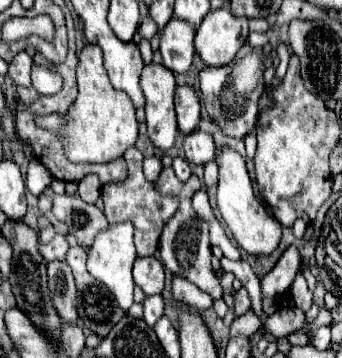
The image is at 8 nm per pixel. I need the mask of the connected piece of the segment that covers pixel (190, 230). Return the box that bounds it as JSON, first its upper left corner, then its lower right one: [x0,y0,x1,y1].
[154,168,222,298]

